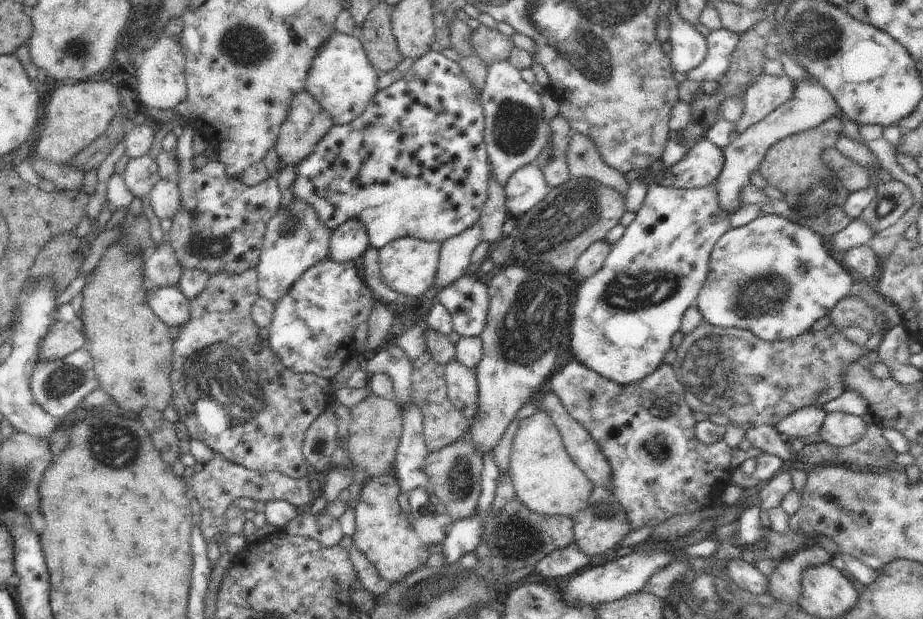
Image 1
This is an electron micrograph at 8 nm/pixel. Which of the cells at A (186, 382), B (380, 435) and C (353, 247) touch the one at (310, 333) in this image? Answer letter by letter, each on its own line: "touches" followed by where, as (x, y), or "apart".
A: touches (291, 369)
B: apart
C: touches (342, 261)

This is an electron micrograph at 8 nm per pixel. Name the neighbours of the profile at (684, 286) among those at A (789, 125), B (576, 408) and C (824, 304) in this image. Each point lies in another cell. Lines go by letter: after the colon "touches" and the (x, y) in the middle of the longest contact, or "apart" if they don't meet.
A: touches (717, 200)
B: touches (611, 379)
C: touches (708, 263)

